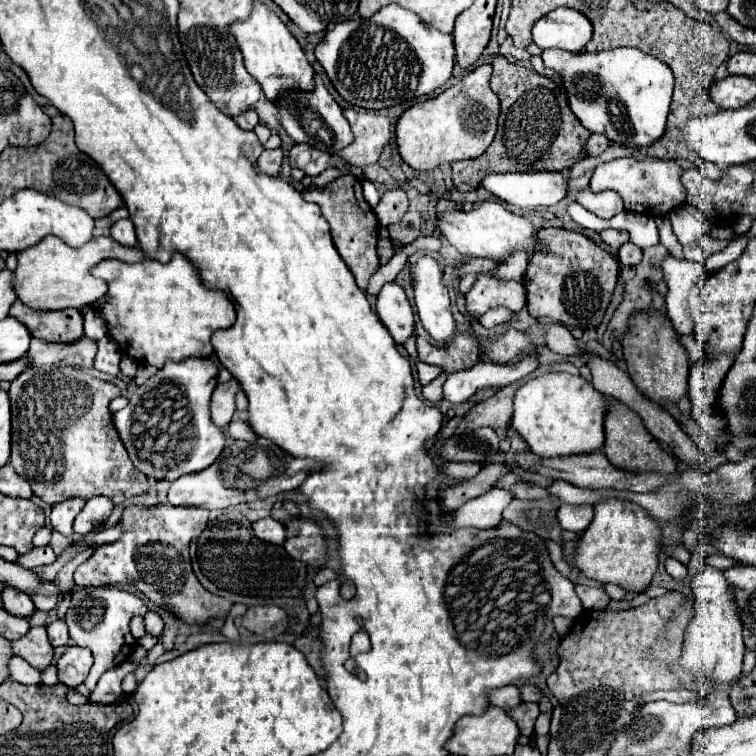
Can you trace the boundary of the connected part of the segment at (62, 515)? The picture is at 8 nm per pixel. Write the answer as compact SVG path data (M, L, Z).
M68 498L64 502L58 502L52 506L52 514L50 514L50 522L52 522L52 528L64 536L74 536L74 530L72 530L72 522L76 518L76 514L84 508L84 500L82 498Z

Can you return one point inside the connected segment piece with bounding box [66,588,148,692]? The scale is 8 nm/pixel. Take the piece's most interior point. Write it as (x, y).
(98, 618)

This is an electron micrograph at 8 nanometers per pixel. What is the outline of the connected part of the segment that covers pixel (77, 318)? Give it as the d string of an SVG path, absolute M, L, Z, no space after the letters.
M16 300L10 308L10 316L26 322L30 334L50 342L72 342L78 340L82 332L82 314L76 308L66 310L32 310L24 302Z

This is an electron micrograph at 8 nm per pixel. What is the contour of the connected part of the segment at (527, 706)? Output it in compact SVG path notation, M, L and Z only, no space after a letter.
M522 702L522 706L516 706L516 708L510 710L508 714L516 720L520 734L524 734L524 736L528 736L528 738L534 734L534 722L536 722L536 718L538 718L538 714L540 714L540 710L538 710L536 704L532 704L532 702Z

